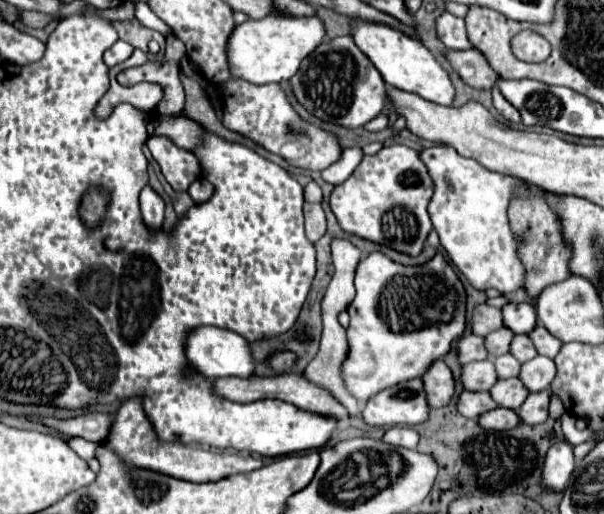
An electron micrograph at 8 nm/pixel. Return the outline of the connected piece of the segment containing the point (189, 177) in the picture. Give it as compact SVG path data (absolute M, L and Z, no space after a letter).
M149 137L147 147L151 149L155 161L159 163L167 183L175 191L187 191L189 185L201 177L199 159L191 151L175 147L165 137L153 137L153 139Z

